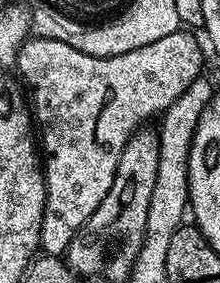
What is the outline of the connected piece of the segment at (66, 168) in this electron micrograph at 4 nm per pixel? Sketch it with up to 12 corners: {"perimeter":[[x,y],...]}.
{"perimeter":[[193,31],[115,56],[39,36],[22,75],[65,257],[128,138],[203,75]]}

